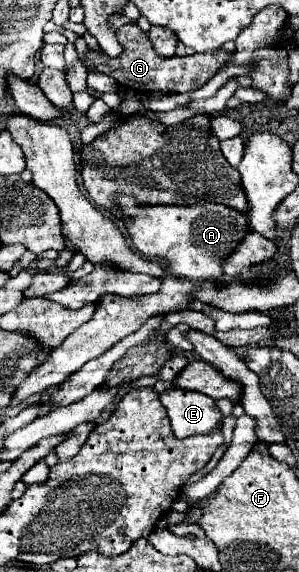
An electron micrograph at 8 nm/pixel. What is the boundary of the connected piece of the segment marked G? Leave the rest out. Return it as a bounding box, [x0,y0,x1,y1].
[81,23,233,93]

